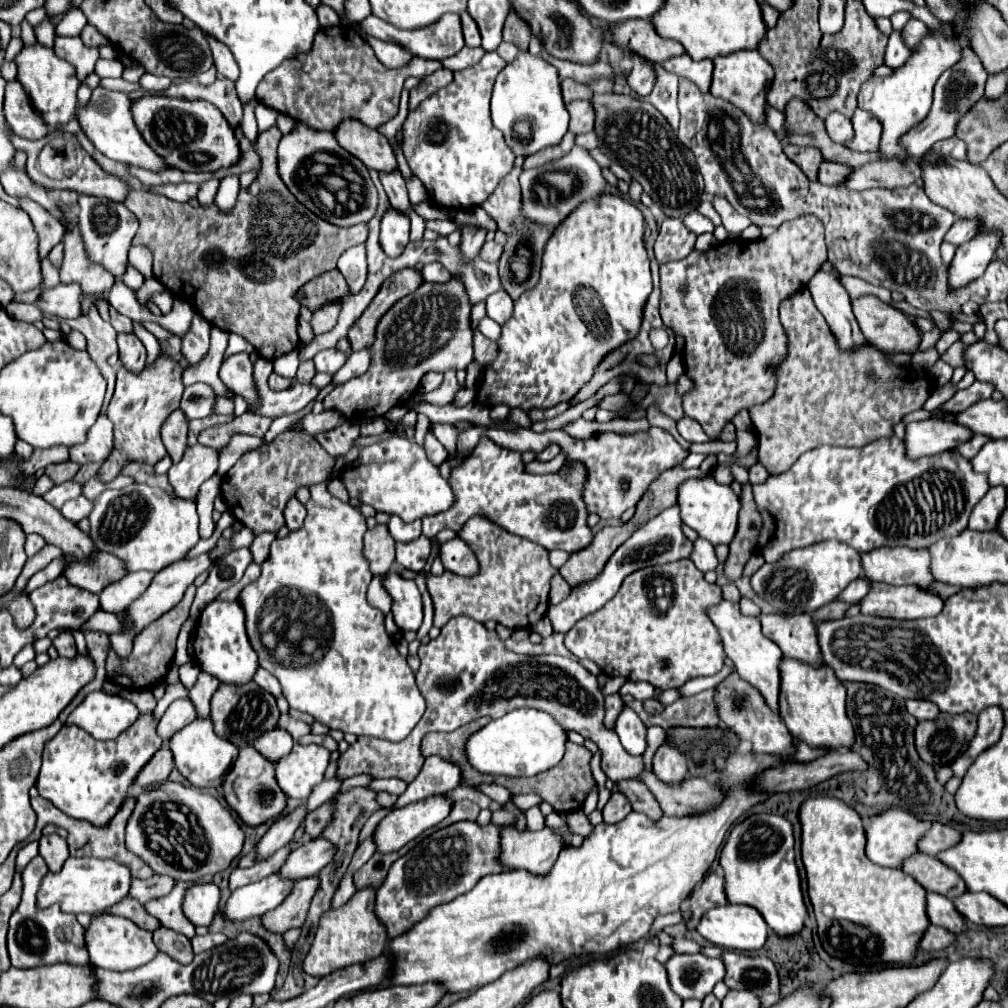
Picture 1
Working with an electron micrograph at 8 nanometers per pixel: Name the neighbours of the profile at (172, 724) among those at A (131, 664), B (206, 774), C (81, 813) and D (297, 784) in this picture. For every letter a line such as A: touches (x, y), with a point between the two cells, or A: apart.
A: apart
B: touches (180, 729)
C: touches (158, 733)
D: apart

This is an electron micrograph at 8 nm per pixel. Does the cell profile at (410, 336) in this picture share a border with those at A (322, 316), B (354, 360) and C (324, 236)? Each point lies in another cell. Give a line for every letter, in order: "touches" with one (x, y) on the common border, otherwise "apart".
A: apart
B: touches (361, 374)
C: apart

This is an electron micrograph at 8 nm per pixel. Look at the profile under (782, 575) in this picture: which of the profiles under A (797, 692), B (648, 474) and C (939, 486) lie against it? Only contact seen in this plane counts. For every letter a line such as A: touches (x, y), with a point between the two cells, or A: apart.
A: apart
B: apart
C: touches (816, 543)

